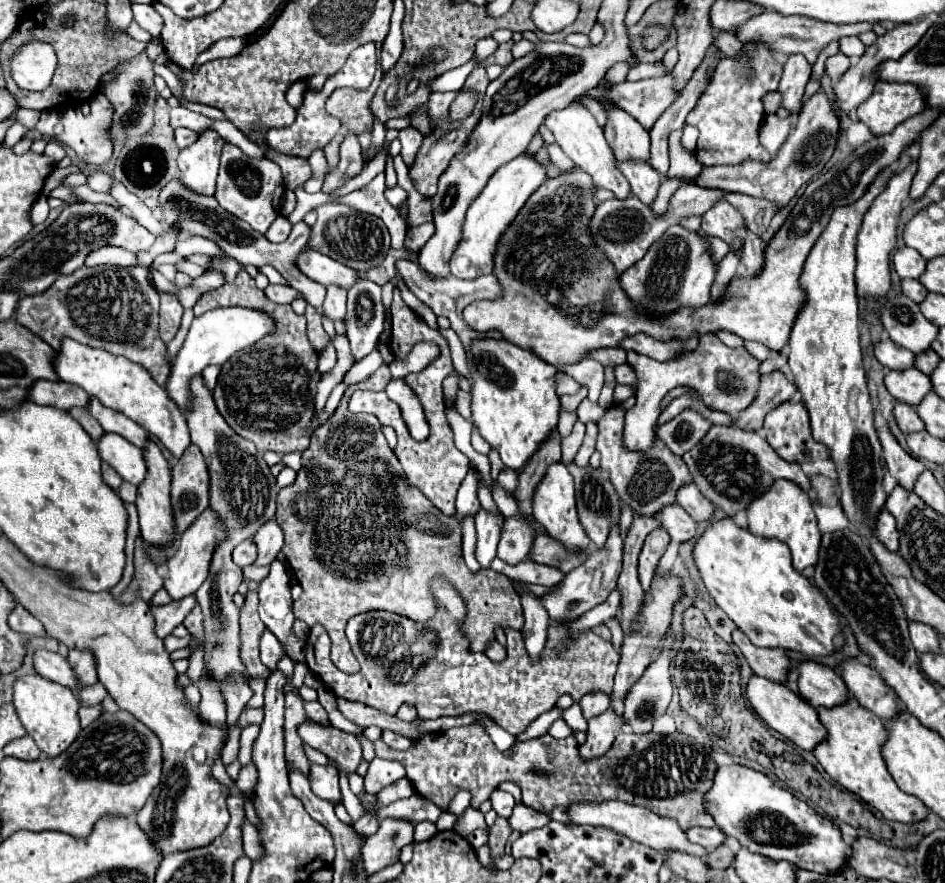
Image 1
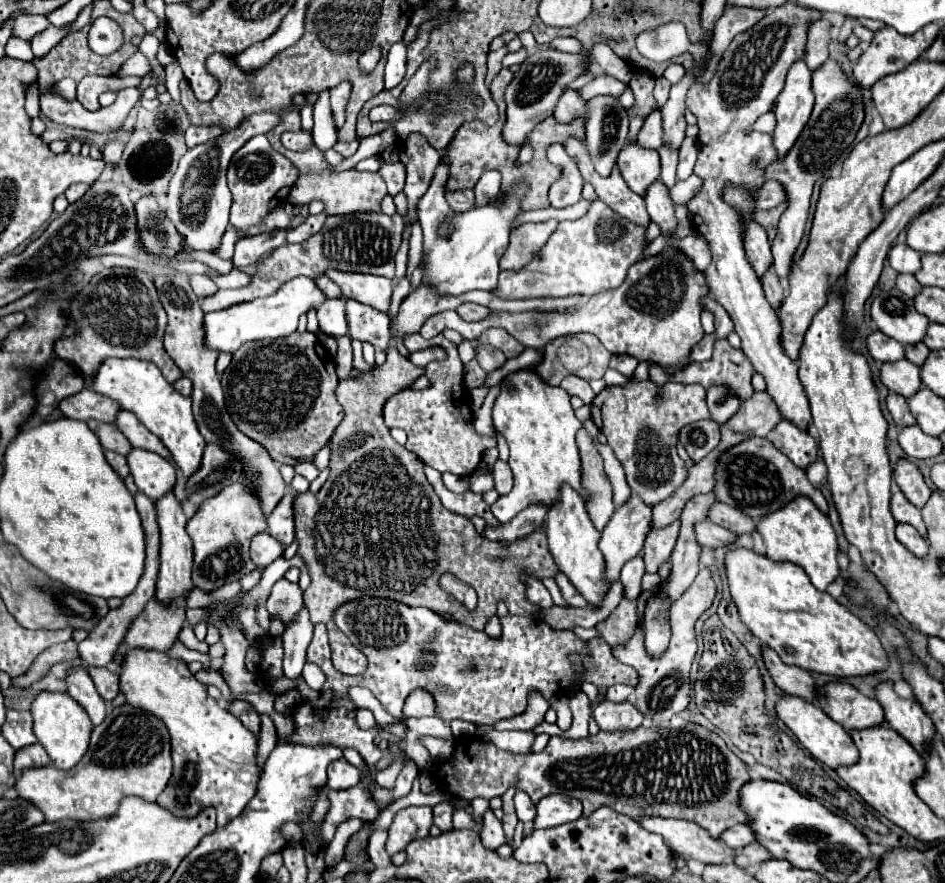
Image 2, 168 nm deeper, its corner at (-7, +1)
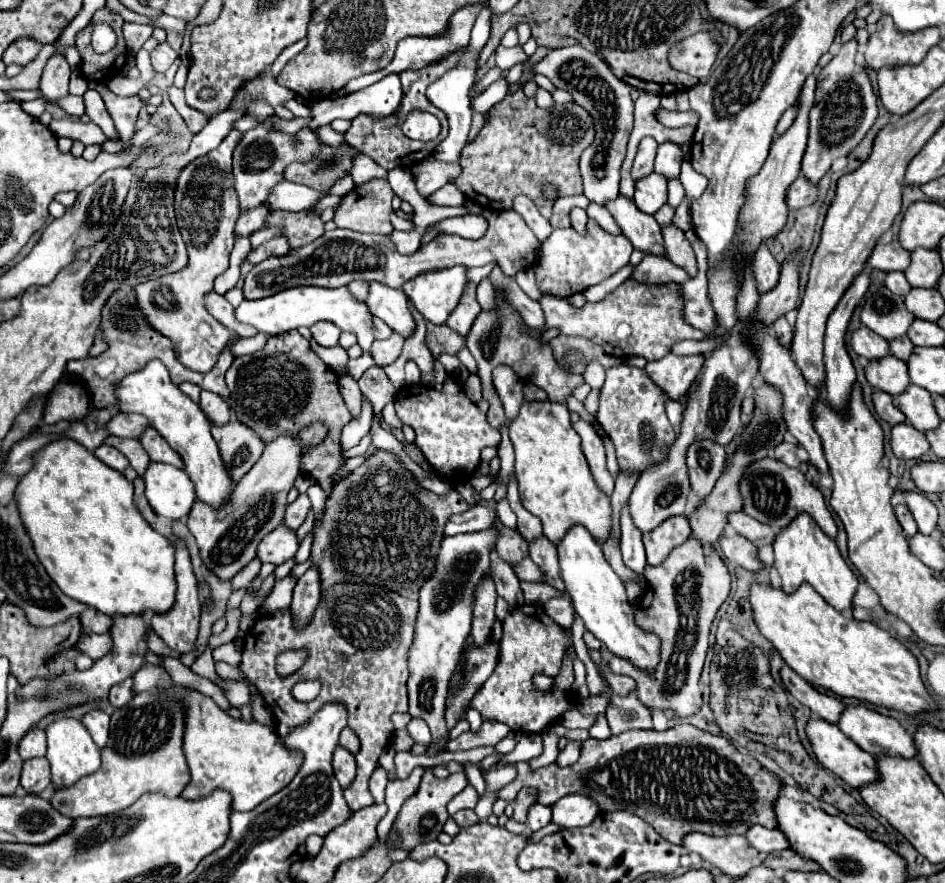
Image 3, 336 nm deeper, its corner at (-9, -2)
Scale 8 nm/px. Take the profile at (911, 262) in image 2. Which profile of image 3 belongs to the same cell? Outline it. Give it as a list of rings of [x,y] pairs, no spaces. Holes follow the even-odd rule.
[[[893,239],[889,243],[879,243],[873,249],[867,265],[871,265],[873,269],[881,269],[881,271],[887,271],[889,273],[889,271],[905,271],[907,265],[909,265],[909,261],[911,261],[911,253],[905,251]]]

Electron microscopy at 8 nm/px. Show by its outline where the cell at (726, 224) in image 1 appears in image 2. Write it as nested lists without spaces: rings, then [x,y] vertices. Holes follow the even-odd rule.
[[[751,218],[749,224],[745,224],[745,256],[757,276],[761,276],[767,266],[771,264],[771,244],[767,240],[765,228]]]

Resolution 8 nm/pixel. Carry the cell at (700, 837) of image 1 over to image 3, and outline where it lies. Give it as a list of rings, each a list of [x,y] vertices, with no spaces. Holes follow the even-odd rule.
[[[753,825],[747,833],[745,833],[747,841],[751,845],[755,845],[757,851],[761,853],[771,853],[771,851],[783,851],[789,849],[789,841],[783,835],[783,831],[779,829],[765,829],[761,825]]]

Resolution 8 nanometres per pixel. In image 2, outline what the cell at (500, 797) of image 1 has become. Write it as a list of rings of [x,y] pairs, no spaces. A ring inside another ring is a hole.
[[[517,792],[515,794],[515,798],[513,798],[513,802],[515,802],[515,812],[517,812],[517,818],[521,820],[521,822],[531,822],[533,818],[535,818],[535,804],[531,802],[531,798],[525,794],[525,792]]]

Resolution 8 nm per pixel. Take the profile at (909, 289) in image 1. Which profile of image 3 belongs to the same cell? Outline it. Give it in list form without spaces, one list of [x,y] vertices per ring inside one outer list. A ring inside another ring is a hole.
[[[901,271],[887,273],[887,277],[885,277],[885,287],[887,287],[889,291],[893,291],[893,293],[899,293],[901,297],[907,295],[909,289],[911,289],[911,285],[907,283],[907,279],[905,279],[905,275],[903,275]]]

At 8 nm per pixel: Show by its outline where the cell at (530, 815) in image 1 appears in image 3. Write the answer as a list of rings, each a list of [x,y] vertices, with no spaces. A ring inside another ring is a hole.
[[[567,795],[559,799],[553,807],[553,823],[561,827],[585,827],[595,821],[599,815],[599,805],[591,801],[591,797],[583,795]]]

